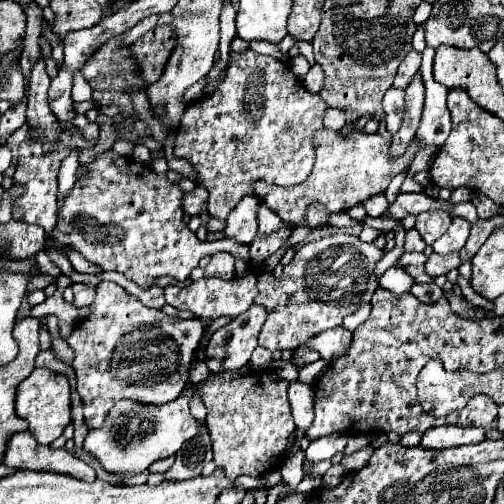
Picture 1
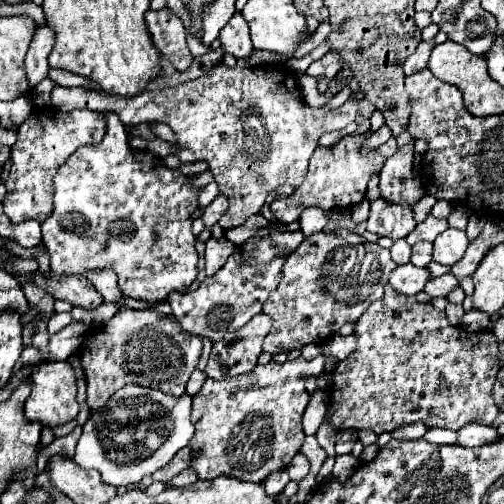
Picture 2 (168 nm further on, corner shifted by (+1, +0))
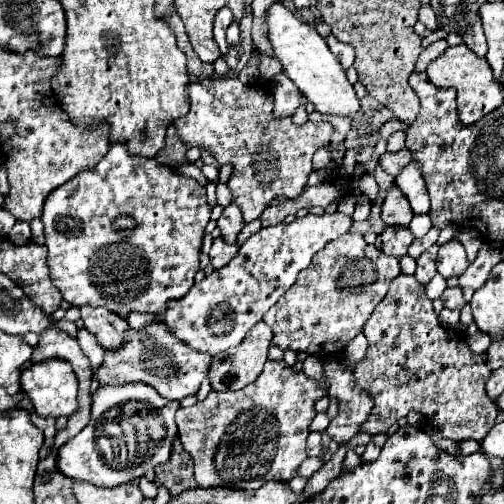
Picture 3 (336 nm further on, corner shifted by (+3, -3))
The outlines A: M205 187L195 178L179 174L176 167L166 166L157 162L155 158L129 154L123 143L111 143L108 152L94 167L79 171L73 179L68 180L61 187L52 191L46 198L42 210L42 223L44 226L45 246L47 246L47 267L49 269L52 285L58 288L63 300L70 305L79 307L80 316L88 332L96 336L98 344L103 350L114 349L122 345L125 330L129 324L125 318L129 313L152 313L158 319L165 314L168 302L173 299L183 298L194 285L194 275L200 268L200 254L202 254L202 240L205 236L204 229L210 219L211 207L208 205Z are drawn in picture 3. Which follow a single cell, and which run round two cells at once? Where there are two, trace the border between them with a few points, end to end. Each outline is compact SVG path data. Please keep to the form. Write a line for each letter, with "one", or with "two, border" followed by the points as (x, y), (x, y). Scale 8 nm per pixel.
A: two, border (79, 307), (85, 304), (103, 305), (117, 312), (124, 319)

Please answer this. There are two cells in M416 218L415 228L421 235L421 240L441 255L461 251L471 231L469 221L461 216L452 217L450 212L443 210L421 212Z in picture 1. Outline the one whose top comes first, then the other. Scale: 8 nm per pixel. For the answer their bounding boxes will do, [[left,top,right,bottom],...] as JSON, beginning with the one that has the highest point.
[[415,210,452,246],[433,216,471,255]]

